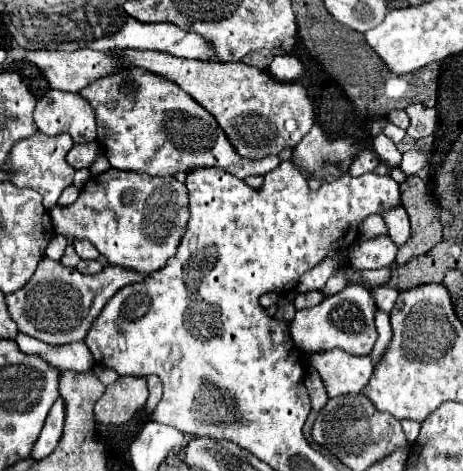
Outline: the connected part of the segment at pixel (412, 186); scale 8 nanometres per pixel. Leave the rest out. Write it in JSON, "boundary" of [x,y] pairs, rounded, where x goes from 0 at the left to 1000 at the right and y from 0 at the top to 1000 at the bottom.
{"boundary":[[[881,374],[864,391],[864,408],[868,437],[886,459],[890,501],[877,522],[860,531],[855,561],[877,561],[886,548],[920,539],[929,527],[937,527],[955,510],[959,480],[942,450],[946,437],[933,425],[933,412],[924,408],[924,391],[916,382],[907,382],[903,374]]]}

